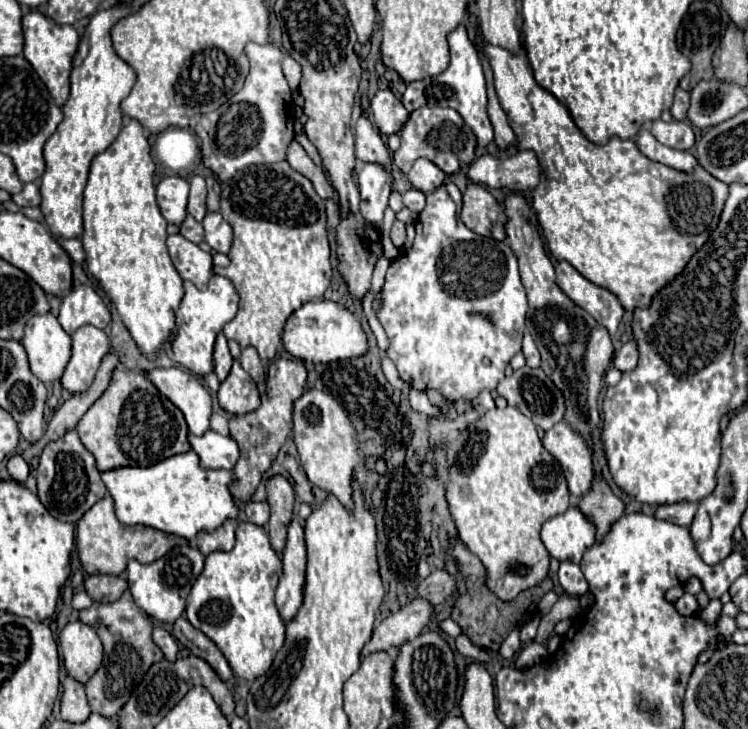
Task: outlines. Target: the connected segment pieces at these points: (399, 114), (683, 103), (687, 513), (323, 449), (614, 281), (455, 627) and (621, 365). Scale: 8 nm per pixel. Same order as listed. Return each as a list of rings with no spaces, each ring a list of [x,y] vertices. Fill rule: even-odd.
[[[390,89],[378,91],[372,101],[370,101],[370,109],[372,109],[372,119],[374,125],[380,129],[380,133],[384,135],[392,135],[398,133],[406,119],[408,119],[408,111],[406,107],[394,97],[394,93]]]
[[[676,89],[674,95],[674,105],[672,105],[672,117],[674,119],[686,119],[686,109],[688,109],[688,93],[682,89]]]
[[[688,501],[674,503],[674,505],[662,505],[656,511],[656,519],[664,519],[664,521],[670,521],[676,525],[690,527],[696,509],[698,509],[698,503],[688,503]]]
[[[306,389],[302,397],[294,401],[292,409],[292,437],[298,447],[302,469],[306,471],[310,483],[324,489],[326,493],[332,493],[338,497],[338,501],[352,509],[352,477],[354,467],[362,461],[358,445],[354,443],[356,429],[352,427],[346,411],[342,405],[332,399],[328,393],[322,393],[318,389]]]
[[[486,41],[474,43],[488,59],[494,73],[494,87],[508,123],[516,135],[516,149],[530,149],[540,161],[540,183],[532,191],[532,207],[538,213],[538,223],[552,257],[568,261],[580,275],[592,283],[612,291],[624,309],[648,307],[652,295],[670,283],[688,263],[688,259],[706,243],[716,229],[728,185],[714,179],[702,165],[692,173],[684,173],[644,157],[634,141],[612,137],[606,145],[590,143],[574,125],[568,109],[546,89],[534,81],[532,67],[526,59],[524,43],[520,51],[510,53],[502,47],[488,45]]]
[[[451,618],[438,622],[440,631],[447,633],[451,637],[457,637],[462,633],[461,627]]]
[[[628,341],[622,345],[622,349],[614,355],[614,367],[620,371],[632,371],[638,363],[638,349],[634,341]]]

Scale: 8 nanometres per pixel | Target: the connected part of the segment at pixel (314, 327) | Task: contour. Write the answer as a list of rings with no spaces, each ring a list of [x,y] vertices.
[[[308,301],[298,311],[290,315],[284,327],[284,347],[286,351],[310,363],[332,363],[342,359],[356,359],[358,355],[366,355],[368,337],[354,313],[350,313],[344,305],[334,301]]]

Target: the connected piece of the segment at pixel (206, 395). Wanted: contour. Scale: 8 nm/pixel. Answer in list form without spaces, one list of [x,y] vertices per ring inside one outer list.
[[[170,367],[154,369],[148,377],[184,413],[190,433],[204,435],[210,429],[212,395],[192,373]]]

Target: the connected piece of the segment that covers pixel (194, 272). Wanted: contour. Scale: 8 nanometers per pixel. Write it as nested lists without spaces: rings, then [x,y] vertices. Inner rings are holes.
[[[180,233],[168,237],[168,251],[182,279],[192,281],[198,289],[206,289],[206,283],[212,275],[212,255],[202,251],[196,243],[188,241]]]

